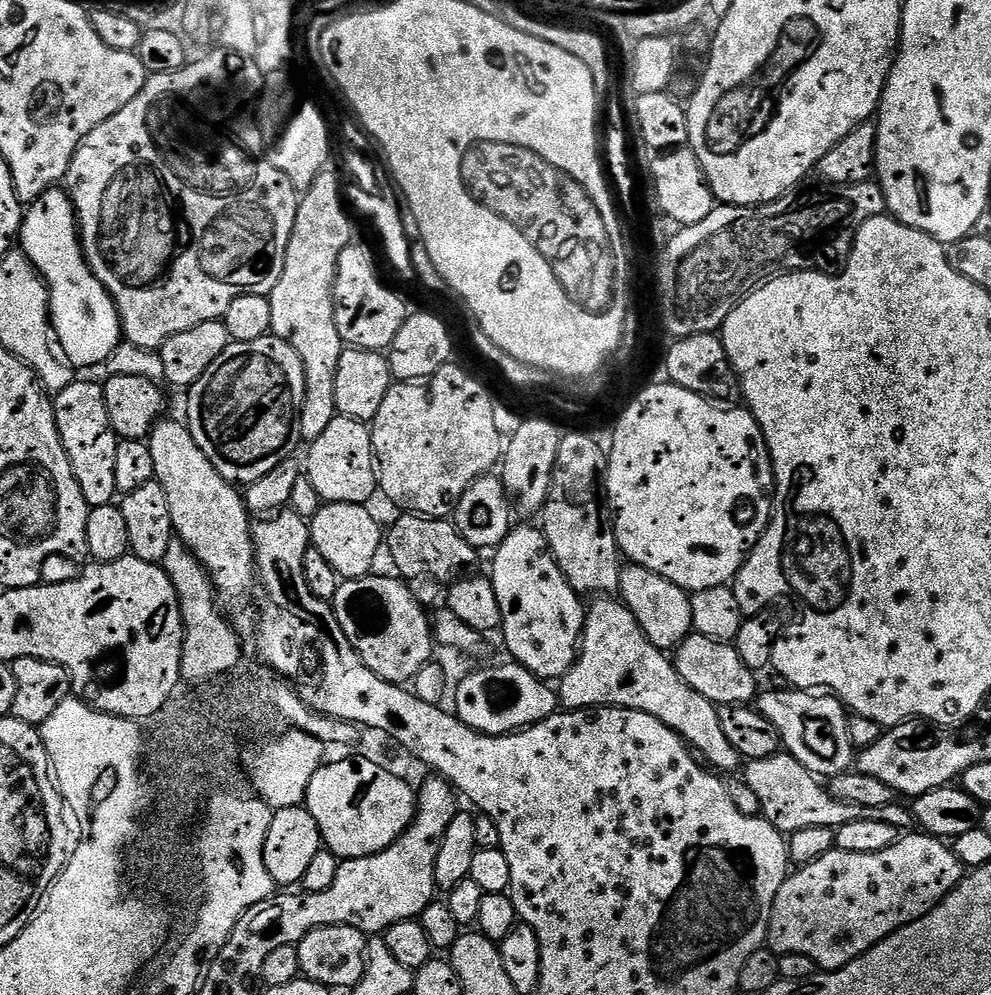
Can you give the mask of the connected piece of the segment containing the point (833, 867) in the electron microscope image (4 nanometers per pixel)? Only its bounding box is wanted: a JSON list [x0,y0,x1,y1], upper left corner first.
[767,834,966,969]

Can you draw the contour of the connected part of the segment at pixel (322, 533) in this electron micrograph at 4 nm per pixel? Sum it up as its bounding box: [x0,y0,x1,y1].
[310,503,382,580]

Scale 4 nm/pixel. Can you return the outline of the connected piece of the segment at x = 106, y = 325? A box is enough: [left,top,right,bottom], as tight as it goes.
[18,187,122,370]

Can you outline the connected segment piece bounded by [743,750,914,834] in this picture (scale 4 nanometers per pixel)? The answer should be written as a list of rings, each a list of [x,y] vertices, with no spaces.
[[[781,750],[770,758],[747,761],[743,769],[744,780],[752,791],[754,799],[760,803],[759,815],[769,820],[779,832],[791,834],[798,830],[810,830],[810,826],[826,826],[827,828],[841,828],[846,822],[886,822],[901,830],[913,827],[911,807],[893,802],[877,808],[863,808],[842,802],[832,796],[827,787],[824,788],[819,779],[802,762],[789,756],[787,751]]]

